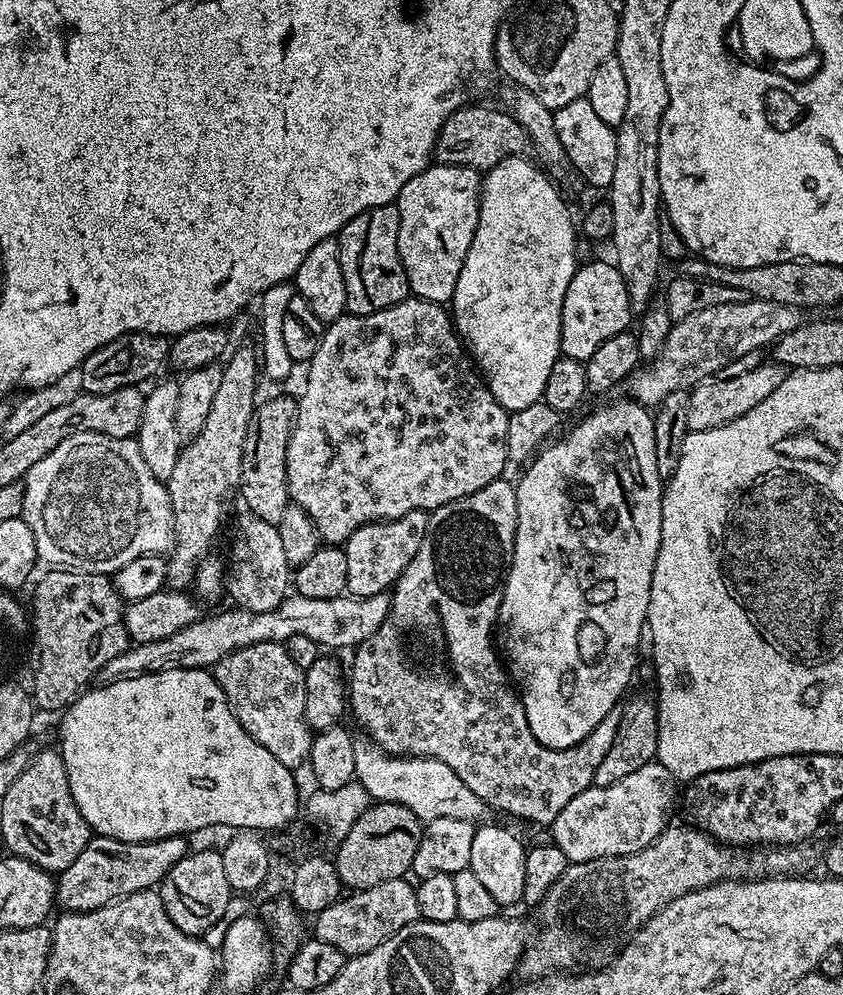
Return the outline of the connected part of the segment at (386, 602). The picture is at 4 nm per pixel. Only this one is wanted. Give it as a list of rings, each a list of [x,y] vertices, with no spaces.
[[[295,592],[287,595],[275,609],[270,612],[254,612],[231,608],[221,615],[216,614],[207,619],[198,619],[184,627],[170,638],[155,642],[131,645],[126,651],[106,662],[97,679],[101,683],[112,683],[128,676],[139,676],[145,672],[156,673],[174,669],[209,669],[215,667],[230,653],[258,642],[274,641],[287,643],[295,634],[305,635],[323,649],[359,647],[382,626],[389,614],[391,595],[379,592],[376,595],[355,597],[343,595],[338,598],[308,598]]]

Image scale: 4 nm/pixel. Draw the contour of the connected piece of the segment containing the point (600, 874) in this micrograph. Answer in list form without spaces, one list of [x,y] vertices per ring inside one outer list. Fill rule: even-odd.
[[[687,823],[677,828],[665,827],[656,840],[637,853],[618,857],[602,857],[592,861],[569,863],[568,869],[546,890],[540,900],[536,920],[540,929],[534,932],[534,939],[525,947],[518,965],[519,975],[524,978],[539,978],[545,974],[560,974],[565,970],[595,970],[603,968],[616,959],[617,952],[632,933],[637,932],[659,908],[669,904],[682,894],[699,888],[708,888],[721,880],[747,882],[757,878],[800,878],[812,867],[819,865],[821,853],[816,852],[815,843],[785,844],[783,846],[729,846],[721,844]]]

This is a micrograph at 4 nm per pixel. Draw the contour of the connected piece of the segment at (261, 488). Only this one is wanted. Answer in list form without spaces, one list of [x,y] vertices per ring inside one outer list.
[[[288,396],[261,399],[252,411],[252,421],[246,430],[246,442],[242,450],[238,496],[244,499],[244,508],[249,513],[274,525],[282,522],[282,513],[290,503],[286,478],[286,450],[290,446],[290,434],[294,430],[296,405],[297,401]]]

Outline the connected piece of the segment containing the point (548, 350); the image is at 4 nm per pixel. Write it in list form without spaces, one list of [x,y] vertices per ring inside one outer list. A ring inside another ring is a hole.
[[[511,156],[483,173],[474,242],[466,250],[466,262],[462,262],[462,274],[458,274],[458,286],[454,286],[450,301],[457,336],[470,353],[490,394],[509,413],[541,403],[550,366],[562,355],[562,298],[566,298],[566,286],[570,286],[570,278],[574,278],[578,267],[578,228],[574,220],[572,224],[568,204],[551,184],[553,181],[533,164],[524,156]]]

